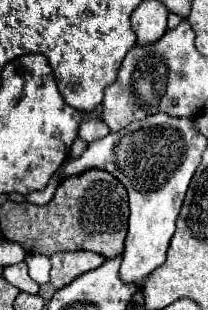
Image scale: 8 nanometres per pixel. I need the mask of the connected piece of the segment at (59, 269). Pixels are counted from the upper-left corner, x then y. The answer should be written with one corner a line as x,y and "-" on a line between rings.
66,251
66,253
52,255
50,261
52,261
50,283
56,289
62,289
70,281
74,281
78,275
100,267
106,261
106,257
92,251

